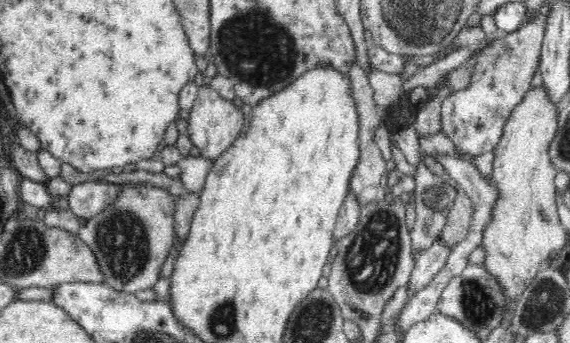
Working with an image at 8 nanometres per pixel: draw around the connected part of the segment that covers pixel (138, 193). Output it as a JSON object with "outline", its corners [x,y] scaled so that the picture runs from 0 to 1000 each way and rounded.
{"outline":[[[263,534],[209,536],[209,557],[181,612],[146,644],[139,691],[170,752],[184,822],[200,845],[237,854],[265,840],[281,813],[284,770],[305,711],[309,577]]]}

